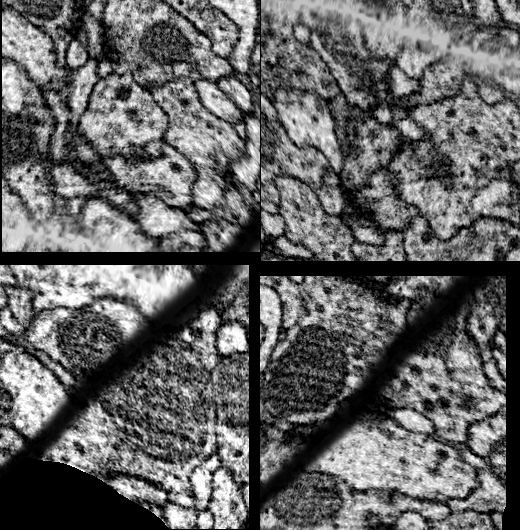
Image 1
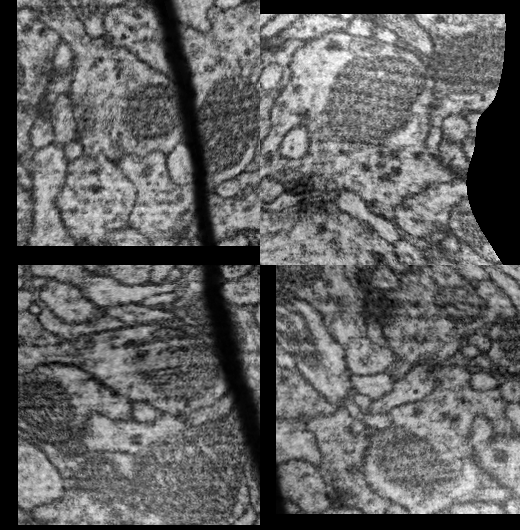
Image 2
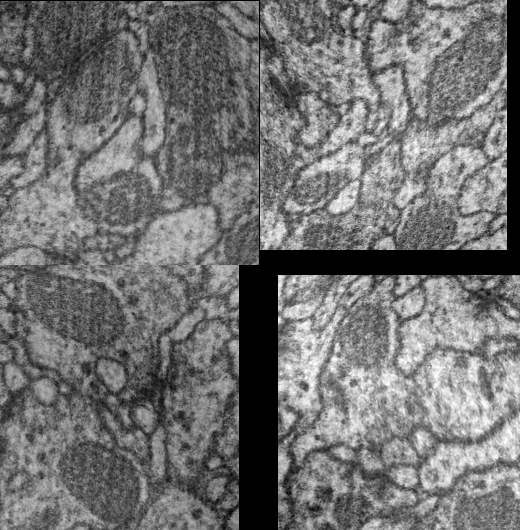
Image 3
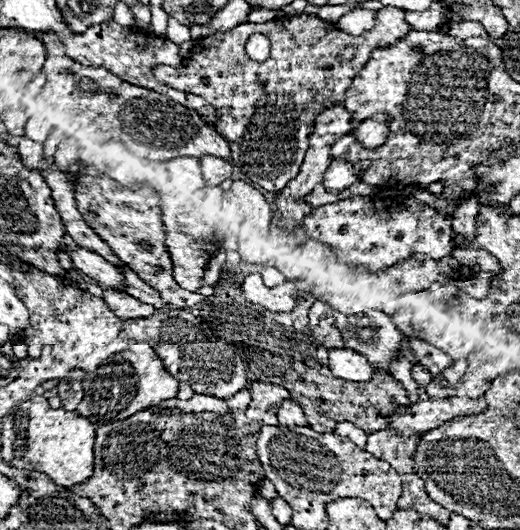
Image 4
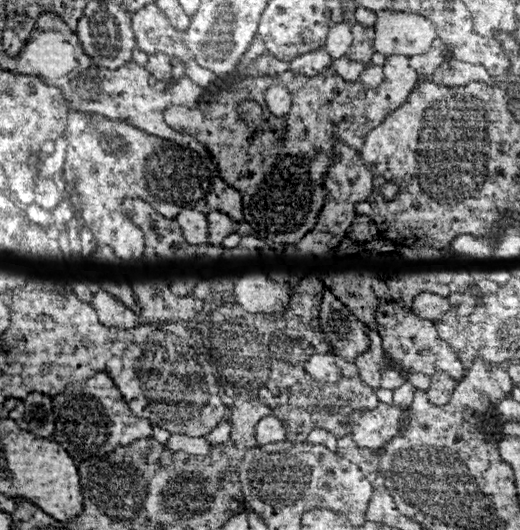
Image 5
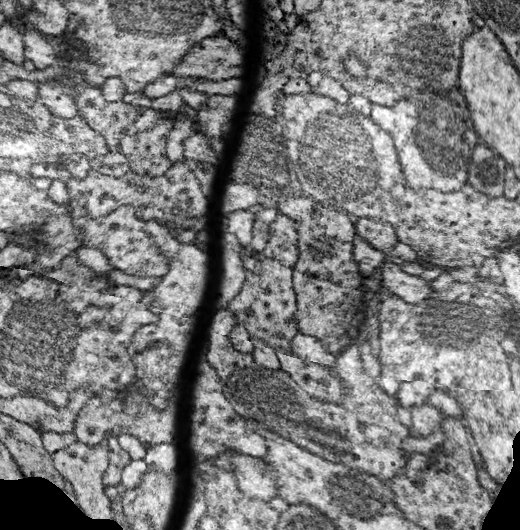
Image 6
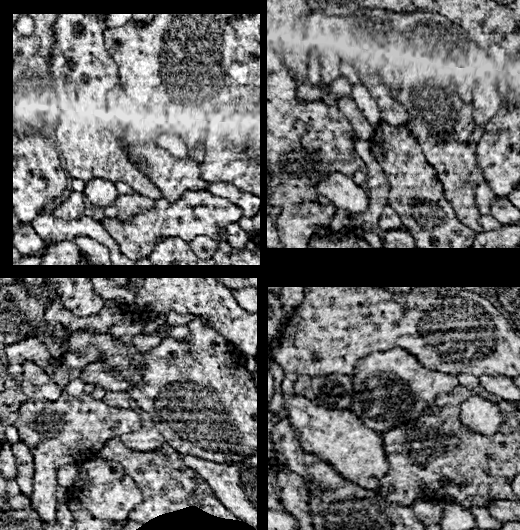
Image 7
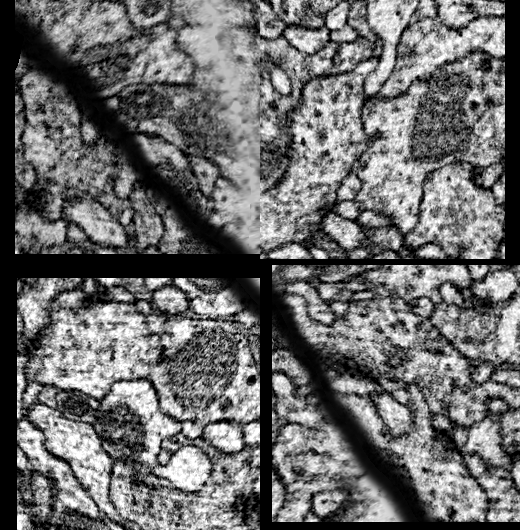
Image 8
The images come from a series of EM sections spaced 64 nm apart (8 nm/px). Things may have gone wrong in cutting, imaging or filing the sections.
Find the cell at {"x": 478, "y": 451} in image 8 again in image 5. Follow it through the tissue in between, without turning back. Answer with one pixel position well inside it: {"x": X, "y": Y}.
{"x": 509, "y": 410}

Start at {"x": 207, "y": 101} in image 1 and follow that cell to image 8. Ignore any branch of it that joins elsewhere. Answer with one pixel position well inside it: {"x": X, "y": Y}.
{"x": 206, "y": 173}

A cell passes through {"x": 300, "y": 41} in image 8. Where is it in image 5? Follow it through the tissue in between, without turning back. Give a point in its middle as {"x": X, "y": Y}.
{"x": 308, "y": 64}

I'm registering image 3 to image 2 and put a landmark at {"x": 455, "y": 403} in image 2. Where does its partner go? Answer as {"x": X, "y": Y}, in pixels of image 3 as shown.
{"x": 417, "y": 29}

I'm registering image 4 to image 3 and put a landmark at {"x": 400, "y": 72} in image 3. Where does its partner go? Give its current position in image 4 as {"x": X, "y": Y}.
{"x": 485, "y": 415}

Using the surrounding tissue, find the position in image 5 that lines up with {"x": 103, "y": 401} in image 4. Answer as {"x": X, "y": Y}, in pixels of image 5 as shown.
{"x": 74, "y": 431}

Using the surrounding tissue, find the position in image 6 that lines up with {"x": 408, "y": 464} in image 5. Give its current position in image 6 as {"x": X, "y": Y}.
{"x": 174, "y": 16}

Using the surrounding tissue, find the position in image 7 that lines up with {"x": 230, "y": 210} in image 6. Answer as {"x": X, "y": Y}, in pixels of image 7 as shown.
{"x": 36, "y": 245}

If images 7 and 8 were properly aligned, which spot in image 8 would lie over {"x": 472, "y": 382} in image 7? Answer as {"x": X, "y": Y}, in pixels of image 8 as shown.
{"x": 191, "y": 433}

